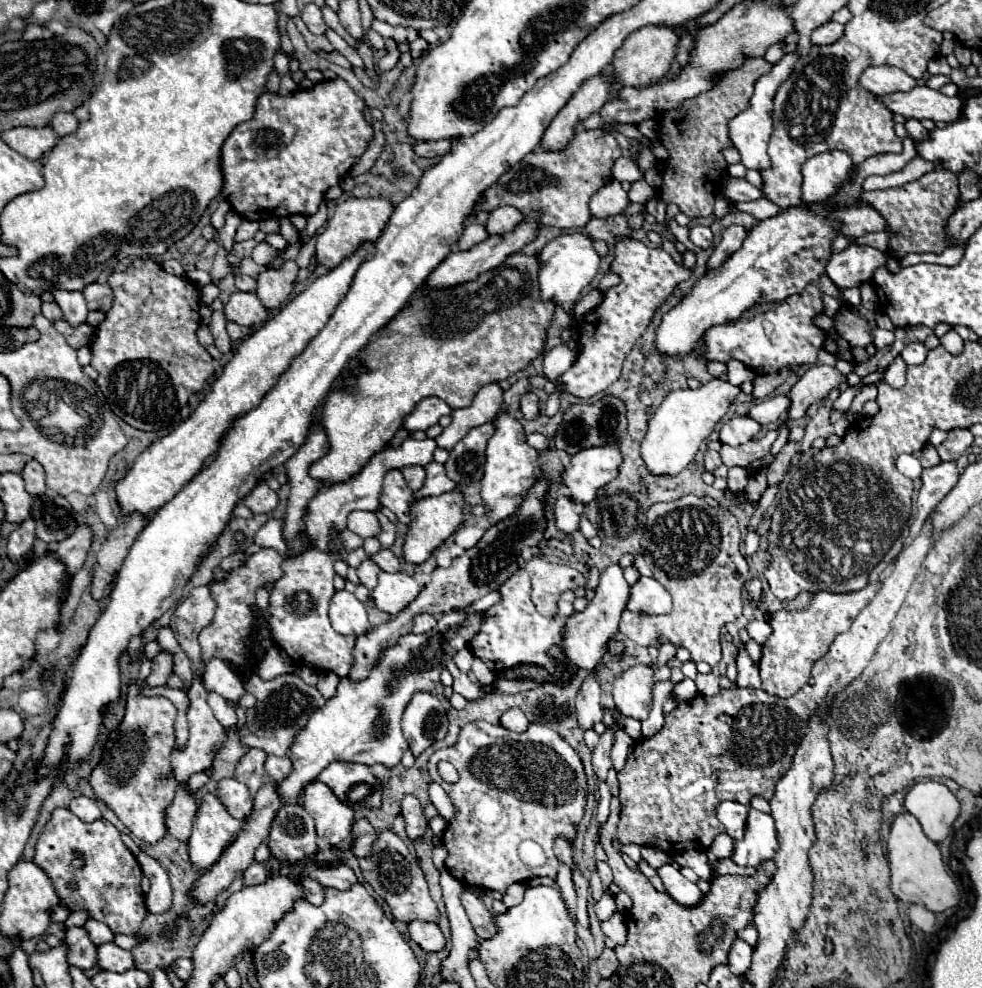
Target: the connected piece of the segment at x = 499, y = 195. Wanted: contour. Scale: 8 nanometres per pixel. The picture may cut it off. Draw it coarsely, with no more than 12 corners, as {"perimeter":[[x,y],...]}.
{"perimeter":[[599,129],[539,145],[477,199],[583,227],[621,149]]}

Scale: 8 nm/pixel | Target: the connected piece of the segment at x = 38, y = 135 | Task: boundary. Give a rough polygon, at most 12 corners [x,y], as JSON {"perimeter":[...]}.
{"perimeter":[[51,125],[7,129],[1,139],[31,161],[57,143]]}

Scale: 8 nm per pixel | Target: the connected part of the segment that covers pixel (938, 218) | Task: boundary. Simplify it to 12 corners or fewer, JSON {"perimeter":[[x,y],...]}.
{"perimeter":[[945,169],[865,191],[897,233],[889,253],[941,253],[957,177]]}

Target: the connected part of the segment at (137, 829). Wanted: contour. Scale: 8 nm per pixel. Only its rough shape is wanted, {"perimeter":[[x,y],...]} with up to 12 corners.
{"perimeter":[[159,651],[131,679],[121,723],[89,775],[139,839],[157,843],[177,781],[175,657]]}

